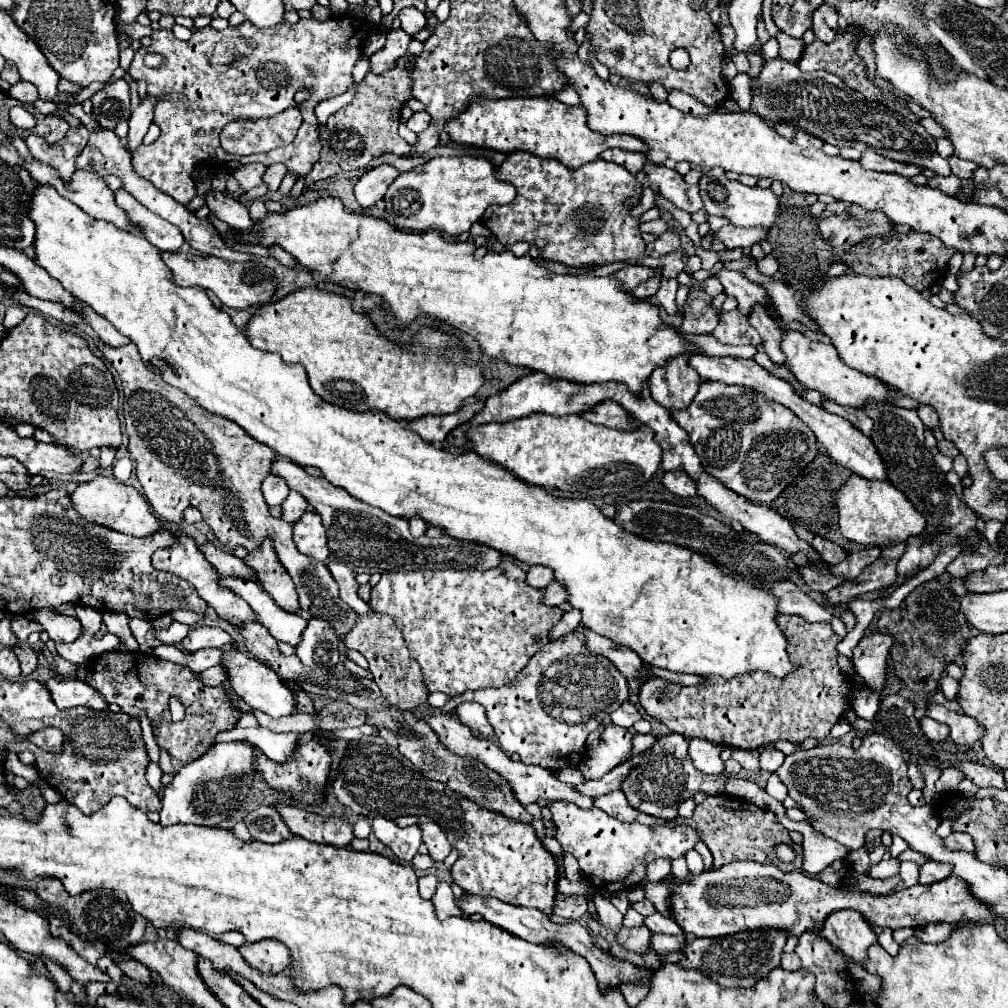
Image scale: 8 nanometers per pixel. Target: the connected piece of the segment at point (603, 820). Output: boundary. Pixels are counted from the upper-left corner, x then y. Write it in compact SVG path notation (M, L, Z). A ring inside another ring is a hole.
M548 801L548 809L552 819L558 827L556 839L566 853L572 853L584 877L598 889L610 895L630 889L632 885L642 885L646 891L646 899L652 901L656 911L668 919L672 919L672 895L676 881L670 877L664 881L650 883L646 877L646 869L652 861L666 857L670 861L684 857L690 849L700 843L700 831L694 827L680 825L680 827L666 827L666 825L640 825L640 823L622 823L600 809L580 809L574 803L566 801Z

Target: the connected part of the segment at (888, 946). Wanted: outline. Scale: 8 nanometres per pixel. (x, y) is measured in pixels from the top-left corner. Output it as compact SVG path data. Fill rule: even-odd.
M878 927L878 929L874 929L874 933L876 933L876 937L878 937L878 943L880 943L880 945L890 953L890 955L896 955L896 953L898 953L900 945L892 939L892 929Z

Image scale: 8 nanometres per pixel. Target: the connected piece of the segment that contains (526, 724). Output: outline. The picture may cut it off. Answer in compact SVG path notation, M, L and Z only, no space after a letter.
M578 625L570 635L550 641L544 649L540 649L530 659L528 667L512 683L496 687L496 689L490 687L490 689L466 691L436 711L452 711L460 701L476 701L486 709L490 725L494 725L496 739L508 755L518 753L522 763L540 765L550 771L558 771L564 767L578 767L578 763L586 755L586 737L592 731L596 731L600 725L604 725L610 717L610 711L618 709L630 693L628 681L620 675L614 663L610 663L610 659L598 653L592 653L586 647L584 629L586 629L584 625Z

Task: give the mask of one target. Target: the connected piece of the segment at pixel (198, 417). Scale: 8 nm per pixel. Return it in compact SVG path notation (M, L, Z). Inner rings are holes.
M98 343L98 347L120 373L128 451L136 463L136 477L158 519L178 529L184 521L184 509L196 507L216 539L228 549L244 545L252 551L264 537L272 537L280 563L296 583L300 609L310 613L306 617L328 621L340 637L350 633L358 615L340 599L338 585L326 565L302 555L292 541L292 525L268 513L268 503L260 487L270 475L276 453L254 441L236 423L222 417L208 417L206 409L194 399L170 387L160 373L146 369L134 343L120 349L106 347L104 343Z

